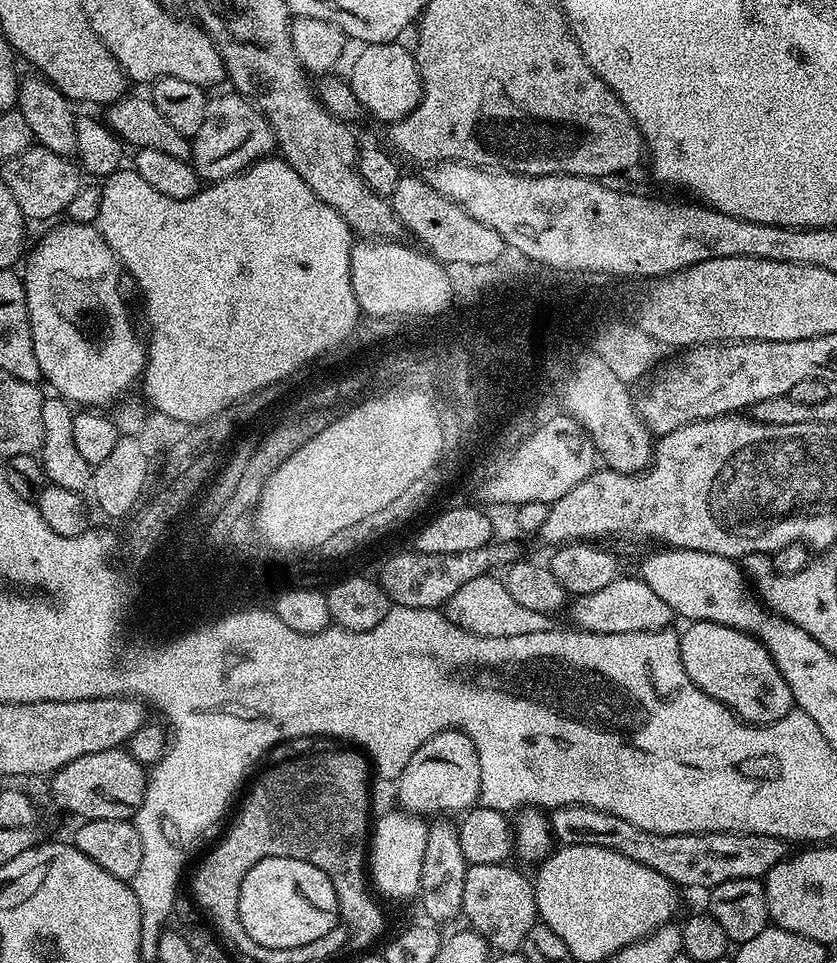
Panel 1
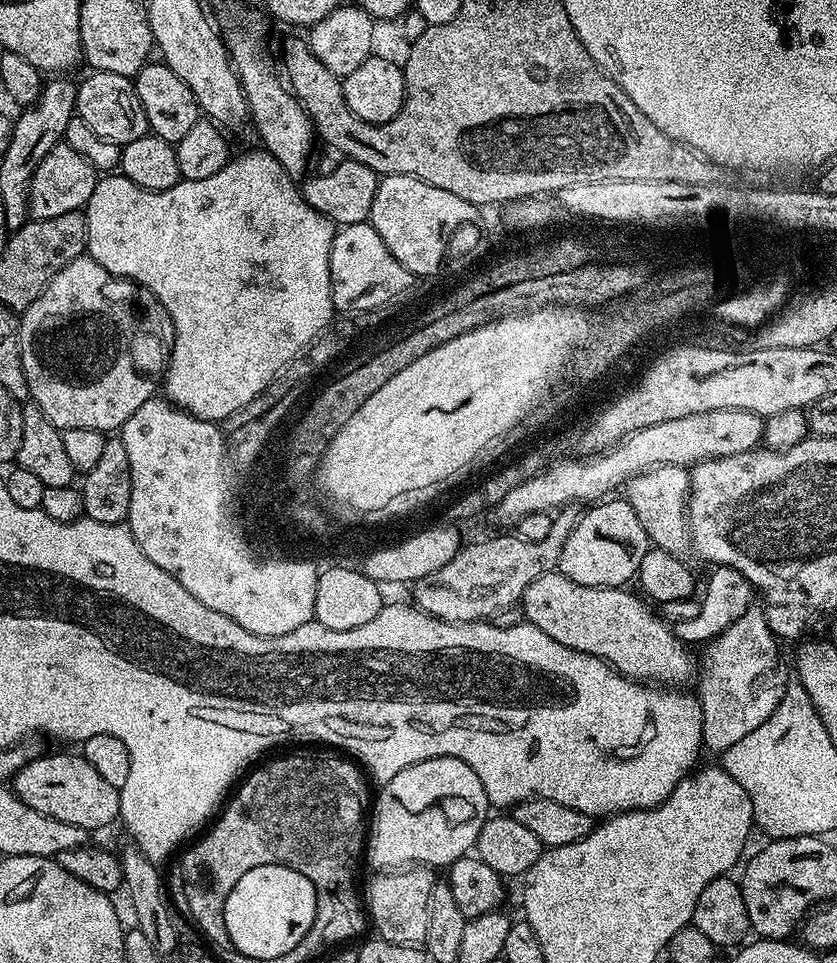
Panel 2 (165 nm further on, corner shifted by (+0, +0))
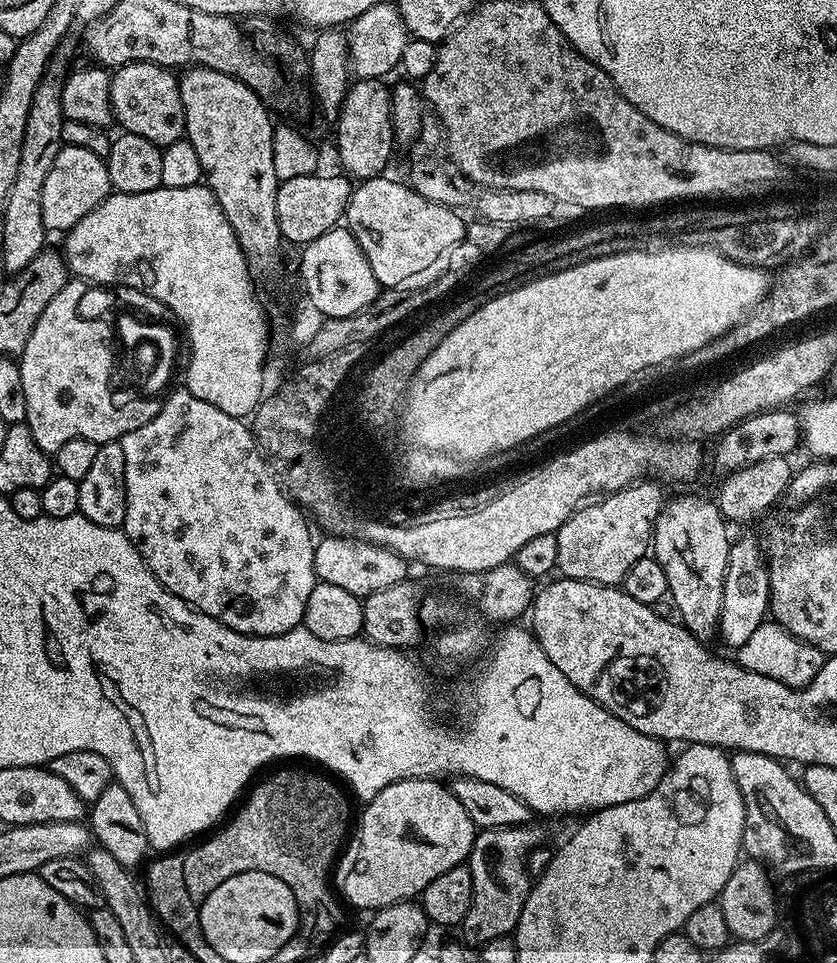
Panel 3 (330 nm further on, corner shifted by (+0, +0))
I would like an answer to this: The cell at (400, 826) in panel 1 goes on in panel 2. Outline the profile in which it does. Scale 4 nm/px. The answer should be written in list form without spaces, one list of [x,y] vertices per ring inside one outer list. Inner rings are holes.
[[[405,866],[387,874],[376,874],[366,892],[366,916],[376,927],[375,935],[395,944],[423,945],[430,910],[430,890],[438,883],[438,876],[428,866]]]

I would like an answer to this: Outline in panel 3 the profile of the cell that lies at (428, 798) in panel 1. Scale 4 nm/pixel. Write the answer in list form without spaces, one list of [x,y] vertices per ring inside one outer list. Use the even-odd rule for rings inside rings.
[[[436,778],[399,780],[363,805],[364,813],[358,816],[360,845],[341,851],[334,864],[334,884],[342,896],[344,891],[345,901],[348,899],[354,907],[367,910],[408,902],[419,897],[424,888],[438,878],[438,874],[446,874],[446,870],[467,861],[472,843],[476,841],[477,826],[470,814],[466,814],[462,802],[454,798],[451,787],[447,783],[439,783],[444,782]]]

